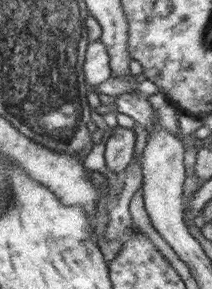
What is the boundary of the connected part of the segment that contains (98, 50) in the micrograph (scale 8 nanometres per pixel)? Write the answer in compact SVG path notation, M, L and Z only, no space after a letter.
M102 40L91 42L86 52L86 61L83 65L85 76L89 85L98 88L114 76L110 65L111 55L107 45Z

